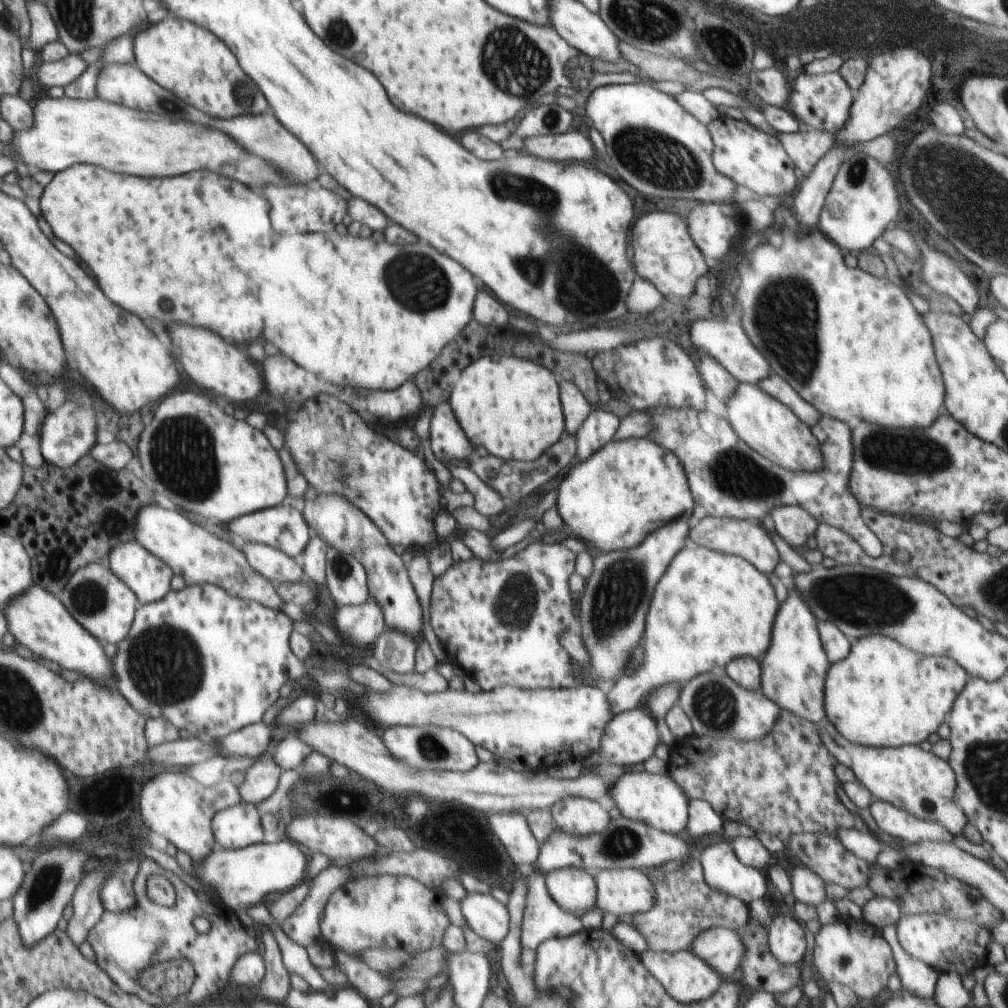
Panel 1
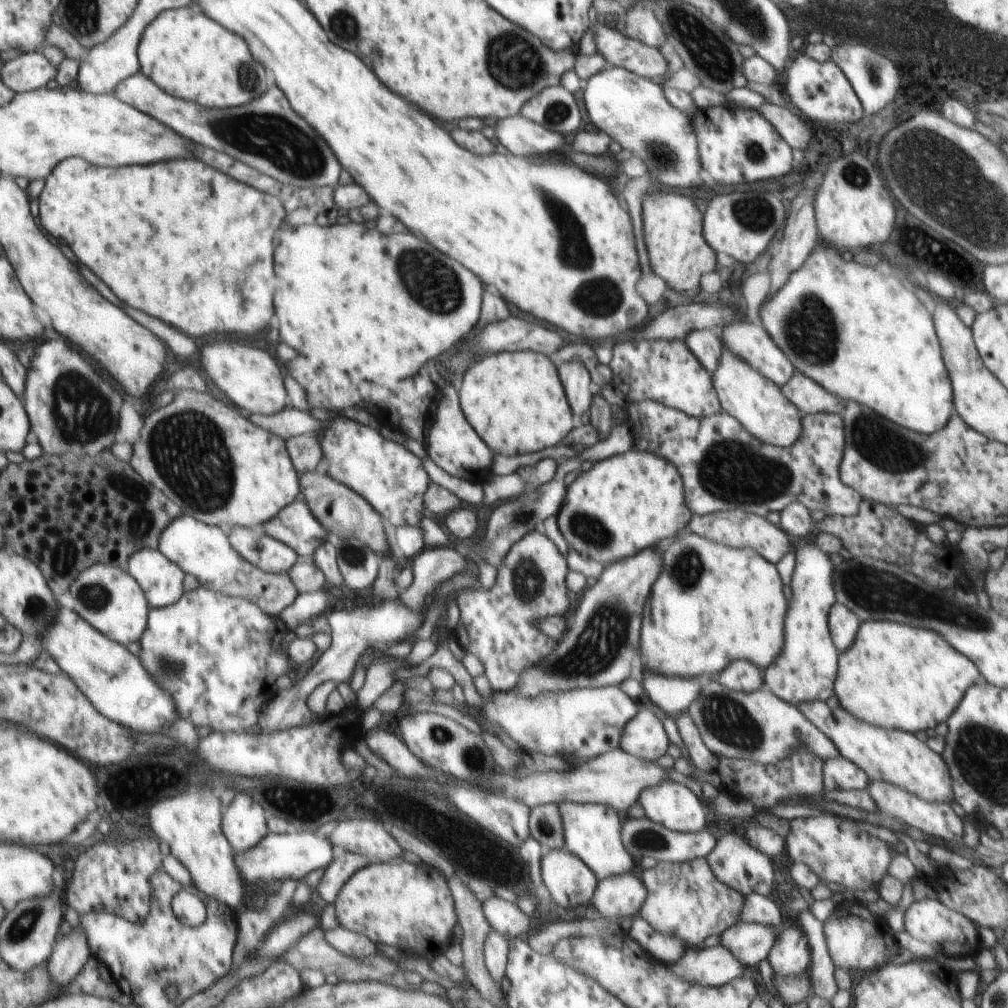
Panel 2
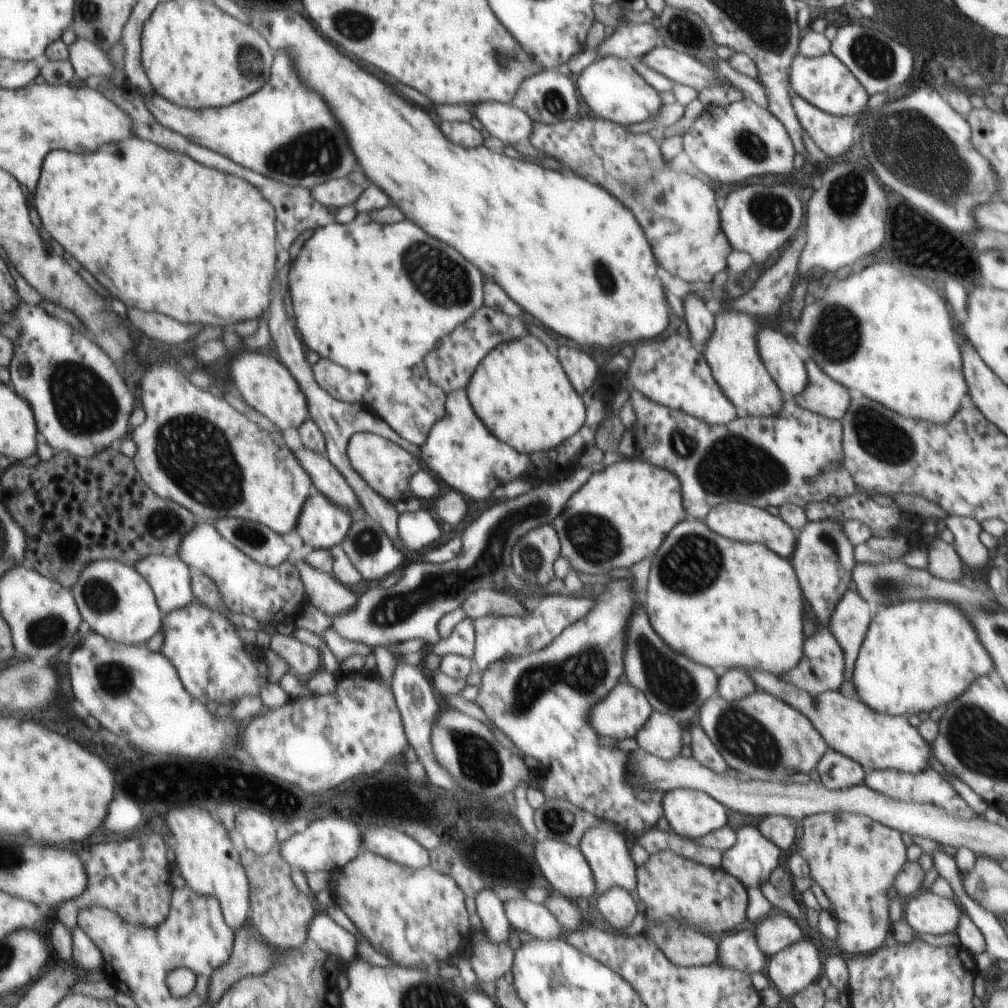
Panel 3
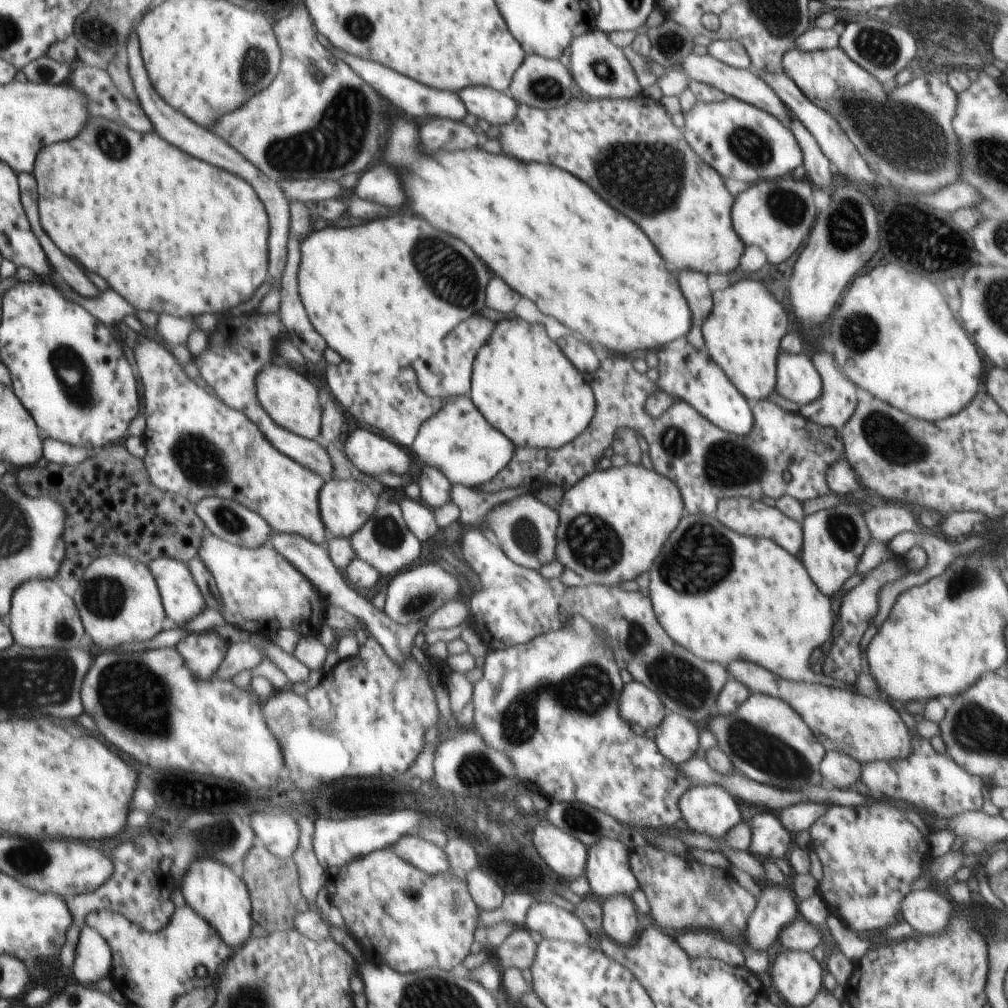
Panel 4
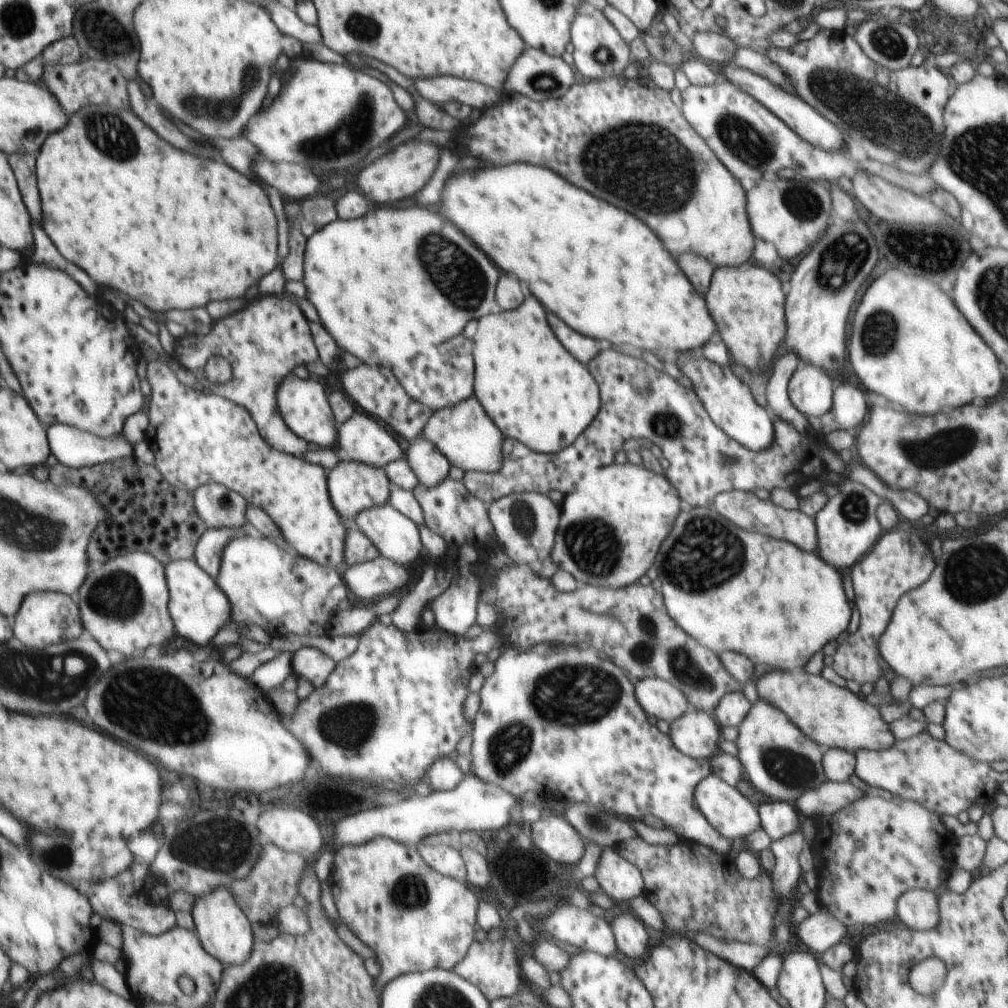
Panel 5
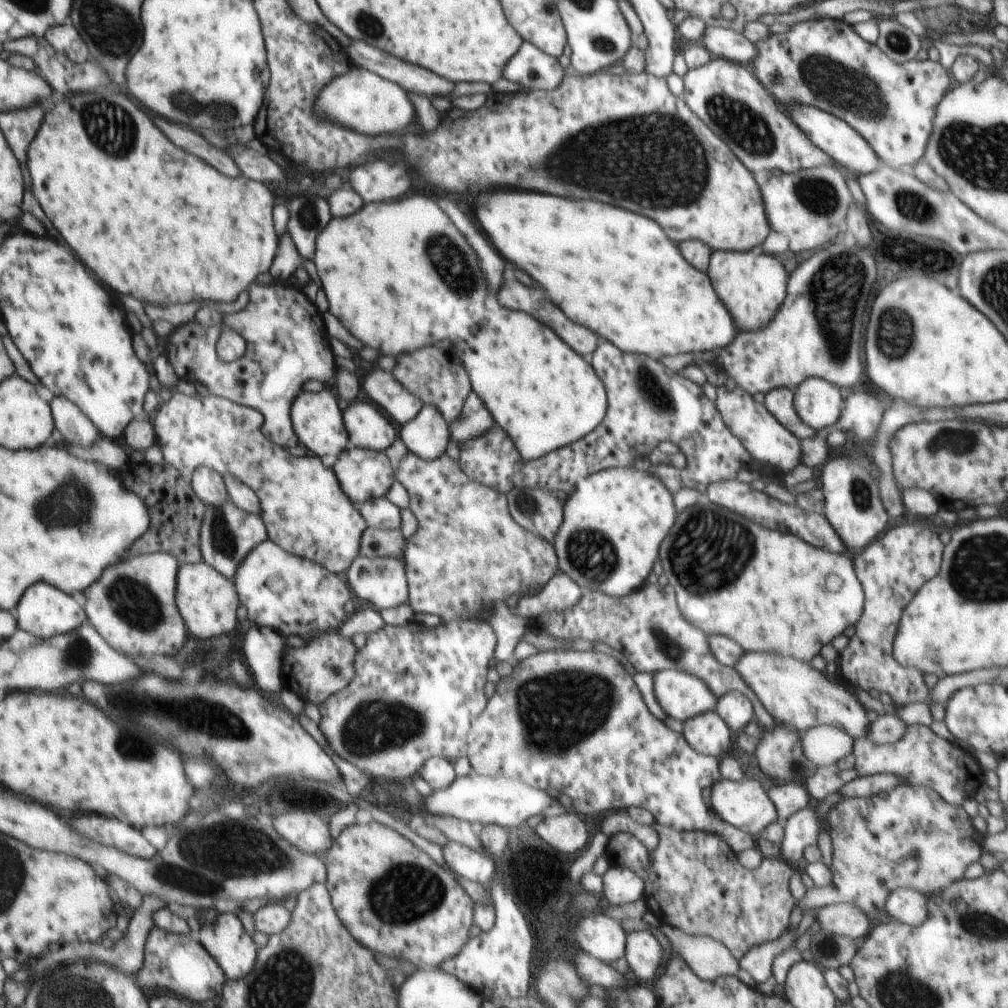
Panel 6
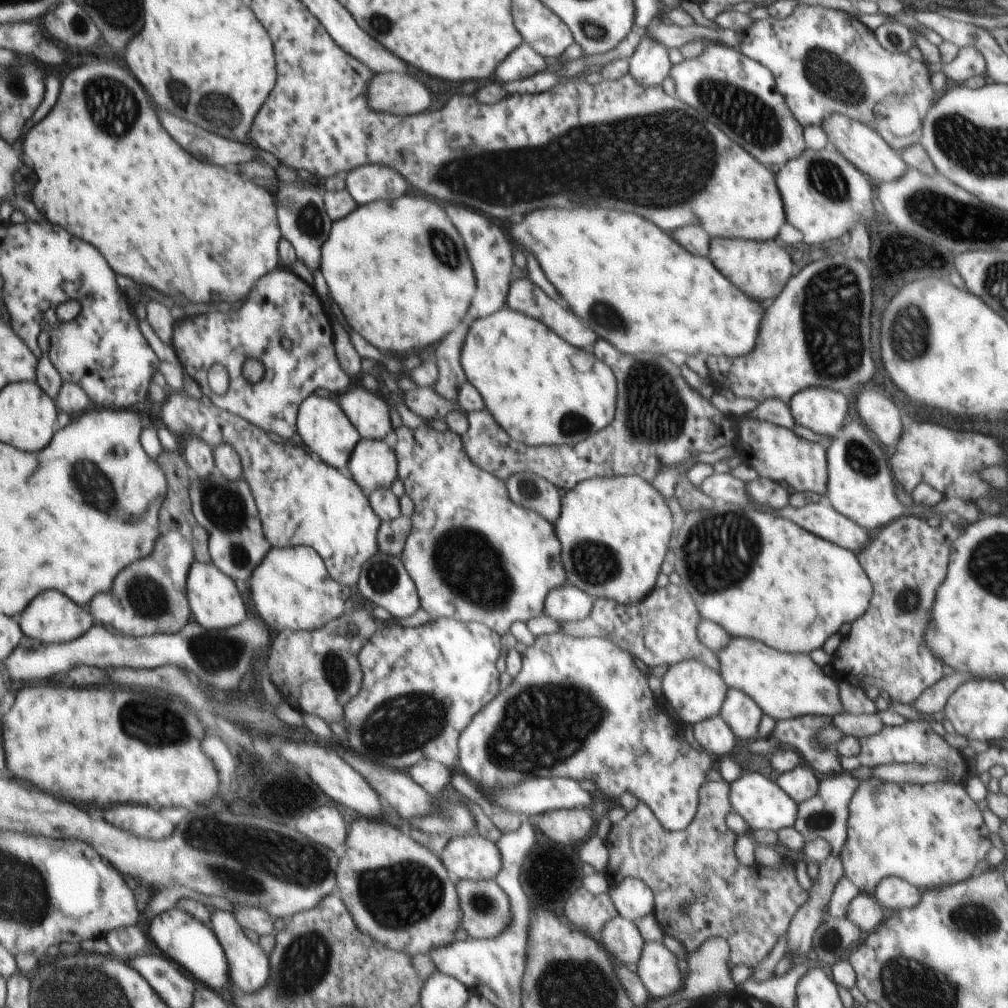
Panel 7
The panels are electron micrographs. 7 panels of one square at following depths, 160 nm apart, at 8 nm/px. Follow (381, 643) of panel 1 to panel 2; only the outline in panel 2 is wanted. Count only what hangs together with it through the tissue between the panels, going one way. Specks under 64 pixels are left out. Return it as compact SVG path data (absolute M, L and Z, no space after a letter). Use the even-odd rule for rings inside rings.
M454 545L426 547L413 560L414 582L404 592L400 592L398 600L410 610L422 612L426 598L438 589L448 578L453 578L456 572L466 568L468 557L462 554Z

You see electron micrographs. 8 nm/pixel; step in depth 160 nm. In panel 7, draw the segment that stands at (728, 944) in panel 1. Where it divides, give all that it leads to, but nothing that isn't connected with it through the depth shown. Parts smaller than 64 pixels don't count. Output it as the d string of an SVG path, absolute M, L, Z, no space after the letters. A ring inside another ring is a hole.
M860 892L848 904L844 918L861 931L872 932L882 922L882 908L874 896Z

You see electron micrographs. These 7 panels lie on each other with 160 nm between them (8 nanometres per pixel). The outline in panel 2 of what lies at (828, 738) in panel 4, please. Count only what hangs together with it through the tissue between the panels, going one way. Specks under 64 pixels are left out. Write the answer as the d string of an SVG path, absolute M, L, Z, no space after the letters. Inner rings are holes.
M822 700L802 702L802 704L798 704L797 708L820 732L826 731L828 738L834 742L841 756L860 768L868 776L869 781L884 780L922 800L928 800L928 802L951 804L952 800L955 800L952 778L950 778L946 762L926 742L919 740L916 734L872 726L872 724L862 722L862 720L854 718L852 714L848 714L840 704L838 707L832 708L832 712L828 712L830 718L826 722L827 712Z

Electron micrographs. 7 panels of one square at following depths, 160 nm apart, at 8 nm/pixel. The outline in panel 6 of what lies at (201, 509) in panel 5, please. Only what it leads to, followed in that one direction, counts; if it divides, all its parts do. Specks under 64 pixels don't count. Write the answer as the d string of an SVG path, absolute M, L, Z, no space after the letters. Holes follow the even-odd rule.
M201 467L193 472L190 478L193 491L206 506L222 507L229 494L225 487L225 480L221 474L208 467Z

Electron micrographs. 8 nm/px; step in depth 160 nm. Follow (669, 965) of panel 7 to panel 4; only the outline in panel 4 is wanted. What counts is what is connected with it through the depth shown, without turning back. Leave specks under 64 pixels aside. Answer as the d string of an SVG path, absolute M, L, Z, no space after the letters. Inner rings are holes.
M614 895L601 904L604 931L621 945L632 942L638 930L637 908L631 898L631 895Z

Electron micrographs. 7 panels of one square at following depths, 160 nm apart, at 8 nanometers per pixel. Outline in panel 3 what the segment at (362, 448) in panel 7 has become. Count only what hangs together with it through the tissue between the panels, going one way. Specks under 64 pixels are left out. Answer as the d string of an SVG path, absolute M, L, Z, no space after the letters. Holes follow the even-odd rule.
M311 492L298 516L296 534L312 548L331 550L344 542L355 517L348 510L334 506L324 494Z

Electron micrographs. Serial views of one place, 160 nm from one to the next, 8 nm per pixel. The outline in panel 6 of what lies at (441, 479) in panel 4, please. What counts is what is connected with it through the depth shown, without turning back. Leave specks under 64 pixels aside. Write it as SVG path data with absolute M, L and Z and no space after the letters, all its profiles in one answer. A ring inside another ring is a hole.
M423 405L420 412L401 428L401 441L419 459L435 461L446 453L449 427L434 405Z

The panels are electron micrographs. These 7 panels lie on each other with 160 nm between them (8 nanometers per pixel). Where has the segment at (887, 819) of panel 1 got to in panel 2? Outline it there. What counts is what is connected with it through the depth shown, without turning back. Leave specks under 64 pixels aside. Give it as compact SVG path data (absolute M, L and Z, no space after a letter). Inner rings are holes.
M872 780L867 787L868 793L872 797L876 807L882 810L884 814L888 816L894 816L902 822L908 822L912 826L924 830L926 834L932 834L934 838L942 838L942 840L948 840L948 842L954 842L954 844L963 843L964 834L964 821L953 810L951 804L948 802L928 802L928 800L922 800L894 784L888 784L884 780Z

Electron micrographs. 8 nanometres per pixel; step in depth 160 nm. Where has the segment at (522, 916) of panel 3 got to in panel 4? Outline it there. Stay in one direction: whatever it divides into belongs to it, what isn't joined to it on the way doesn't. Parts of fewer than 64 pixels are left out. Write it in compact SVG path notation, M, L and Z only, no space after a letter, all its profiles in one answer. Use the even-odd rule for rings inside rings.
M550 902L532 903L526 911L524 928L538 932L543 938L588 945L591 933L568 910Z

